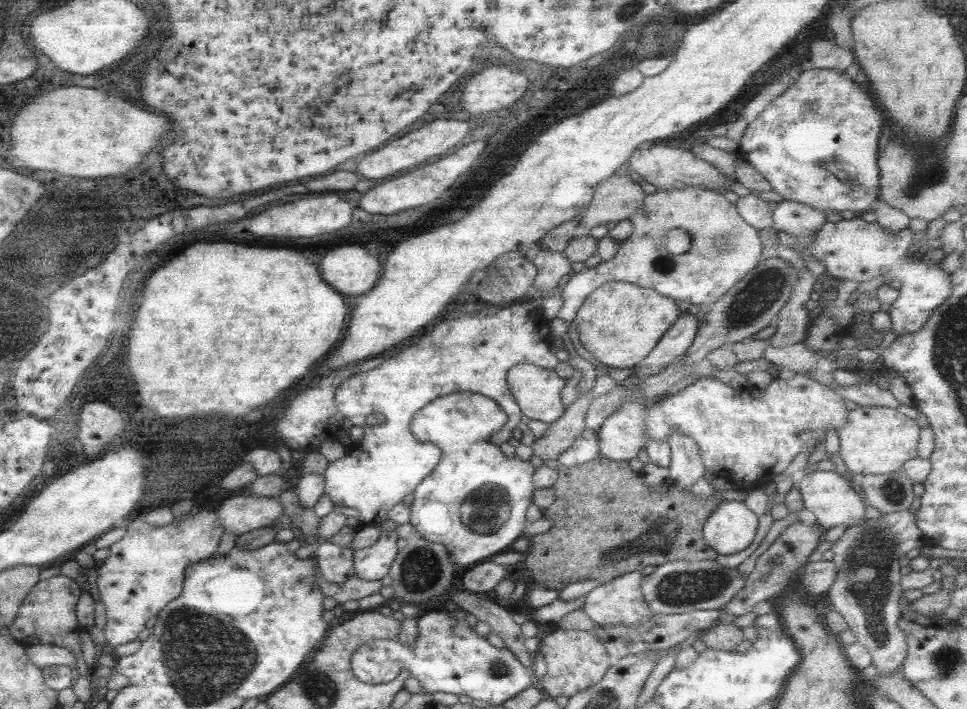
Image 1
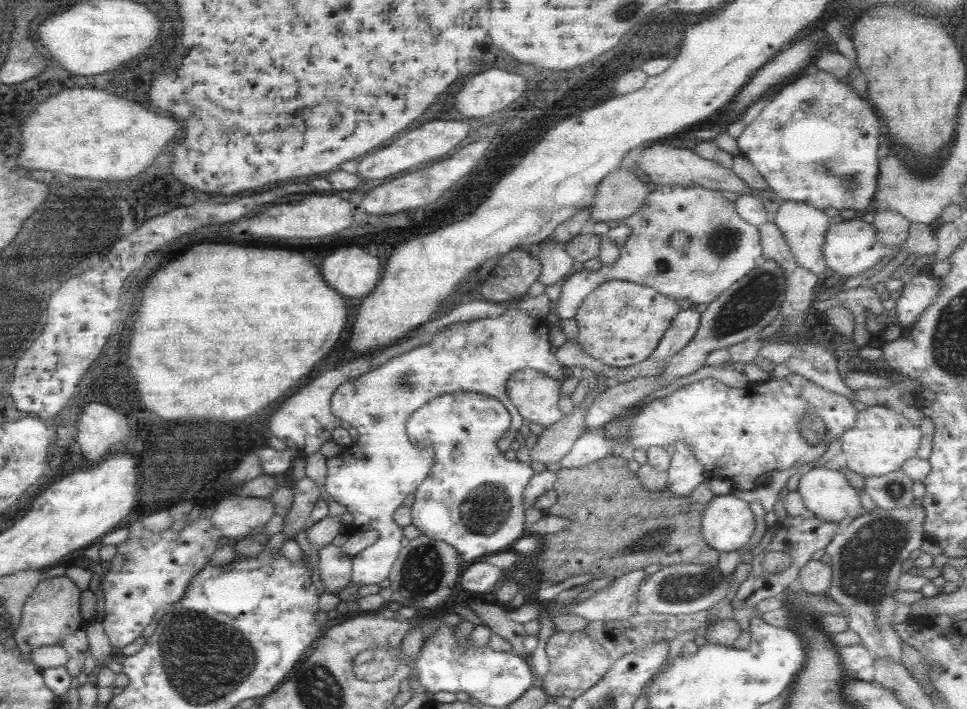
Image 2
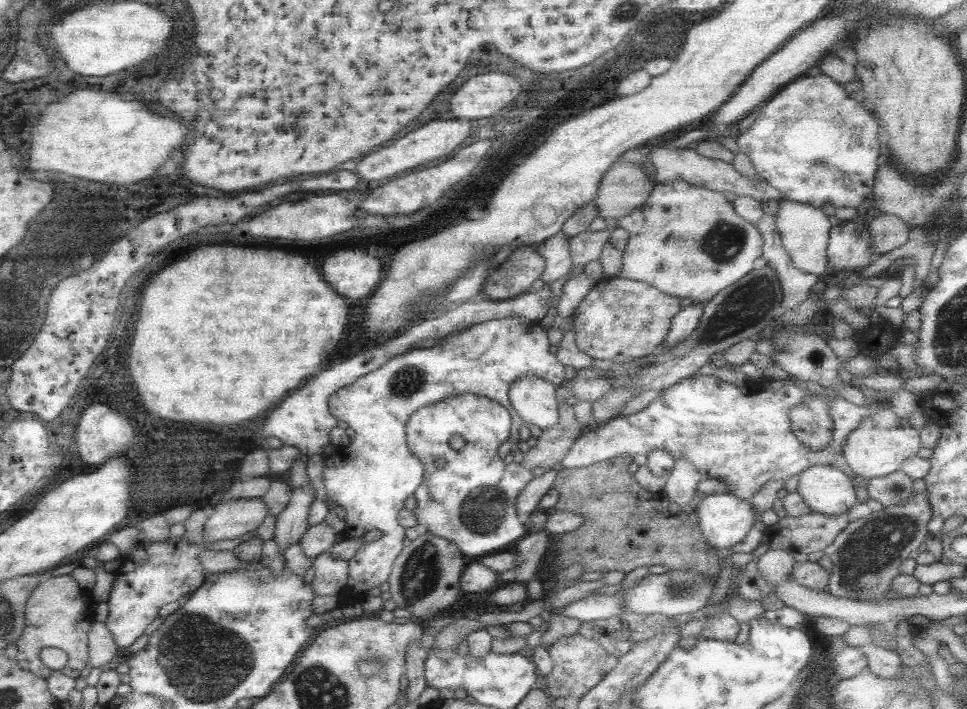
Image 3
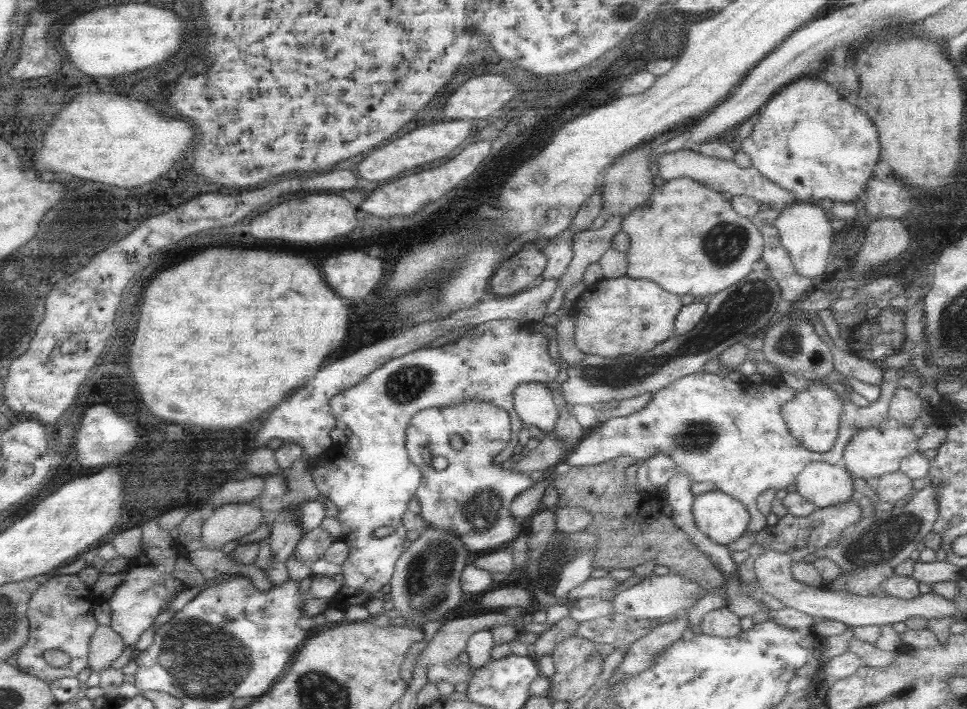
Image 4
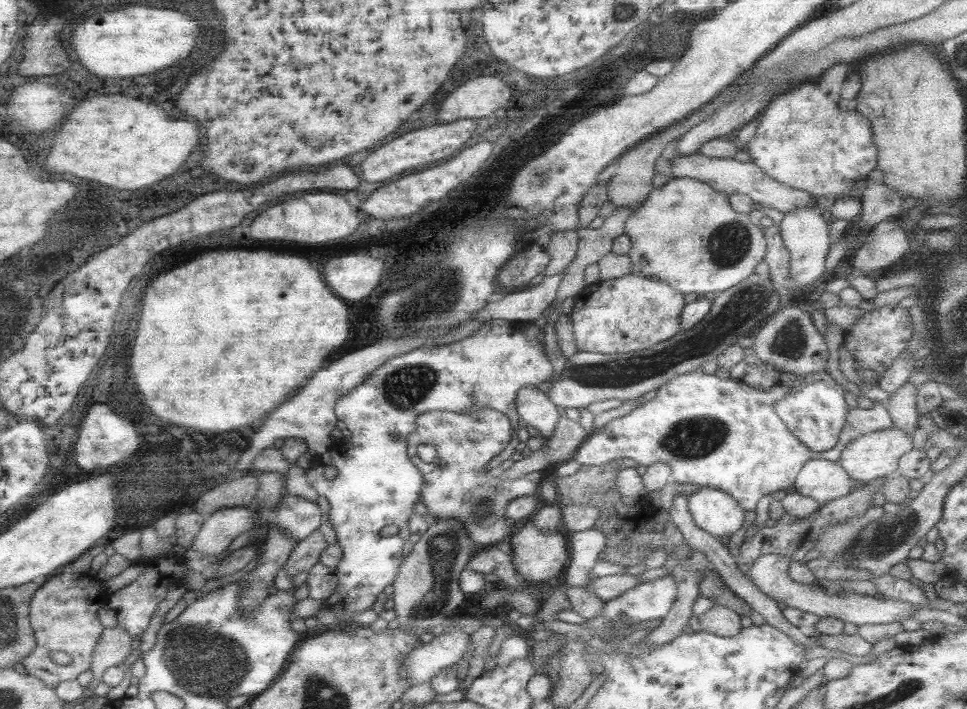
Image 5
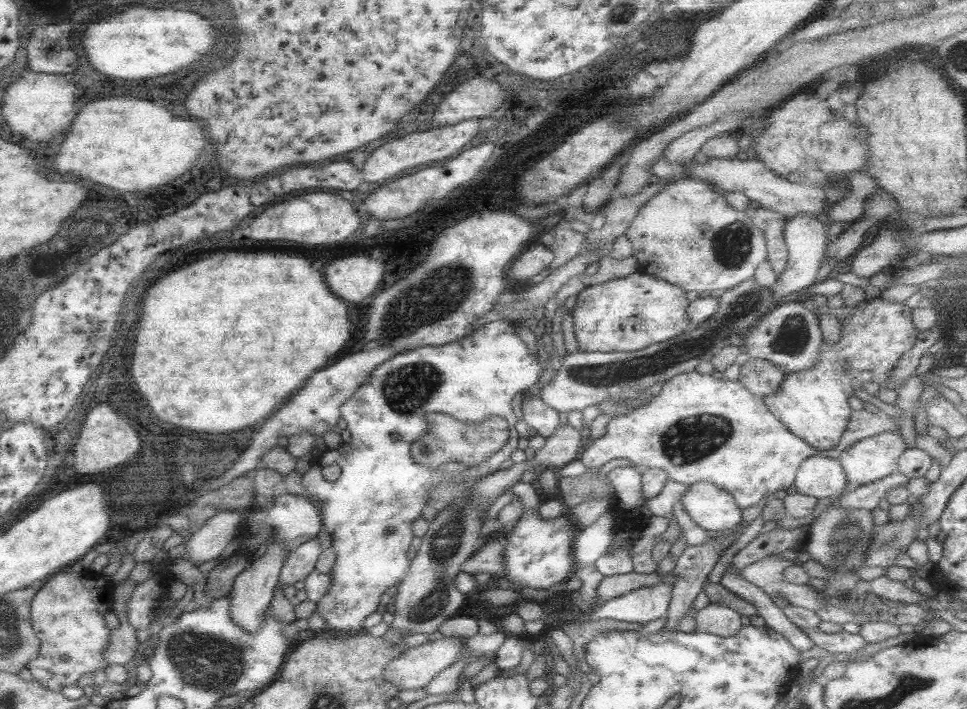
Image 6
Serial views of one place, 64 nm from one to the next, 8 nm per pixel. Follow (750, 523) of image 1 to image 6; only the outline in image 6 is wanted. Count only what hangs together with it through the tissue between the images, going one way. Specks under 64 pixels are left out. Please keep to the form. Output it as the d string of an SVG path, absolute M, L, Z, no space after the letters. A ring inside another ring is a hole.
M711 482L689 484L679 501L685 515L704 531L725 532L741 520L741 509L735 499Z

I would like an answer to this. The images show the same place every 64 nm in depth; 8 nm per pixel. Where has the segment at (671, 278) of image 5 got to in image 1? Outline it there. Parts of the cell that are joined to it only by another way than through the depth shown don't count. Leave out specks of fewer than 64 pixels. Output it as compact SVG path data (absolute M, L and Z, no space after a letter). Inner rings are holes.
M702 187L657 190L644 196L640 209L629 216L628 222L631 232L619 244L611 261L572 272L561 283L563 304L556 317L566 326L572 322L583 299L598 286L611 281L655 290L676 302L689 302L693 309L700 304L712 304L762 256L758 232L737 215L733 198L726 200L722 192ZM672 228L685 230L691 241L689 250L680 256L673 256L664 248L665 234Z

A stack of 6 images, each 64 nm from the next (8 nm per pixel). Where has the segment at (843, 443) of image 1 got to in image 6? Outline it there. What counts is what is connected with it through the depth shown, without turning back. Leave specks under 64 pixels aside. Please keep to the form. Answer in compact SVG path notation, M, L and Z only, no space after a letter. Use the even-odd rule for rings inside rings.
M883 431L870 437L859 439L851 446L848 446L842 453L839 453L839 457L836 459L846 476L846 490L850 491L856 486L861 486L895 473L897 460L904 450L907 450L907 445L903 444L903 437L897 431Z

